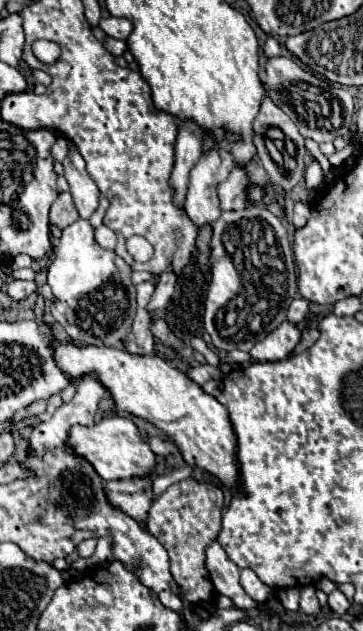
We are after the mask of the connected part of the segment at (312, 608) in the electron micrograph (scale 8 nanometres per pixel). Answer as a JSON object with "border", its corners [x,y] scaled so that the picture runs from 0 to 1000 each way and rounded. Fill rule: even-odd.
{"border":[[[835,929],[829,932],[829,954],[824,954],[824,967],[835,973],[879,973],[884,960],[873,954],[873,941],[868,941],[868,929]]]}

